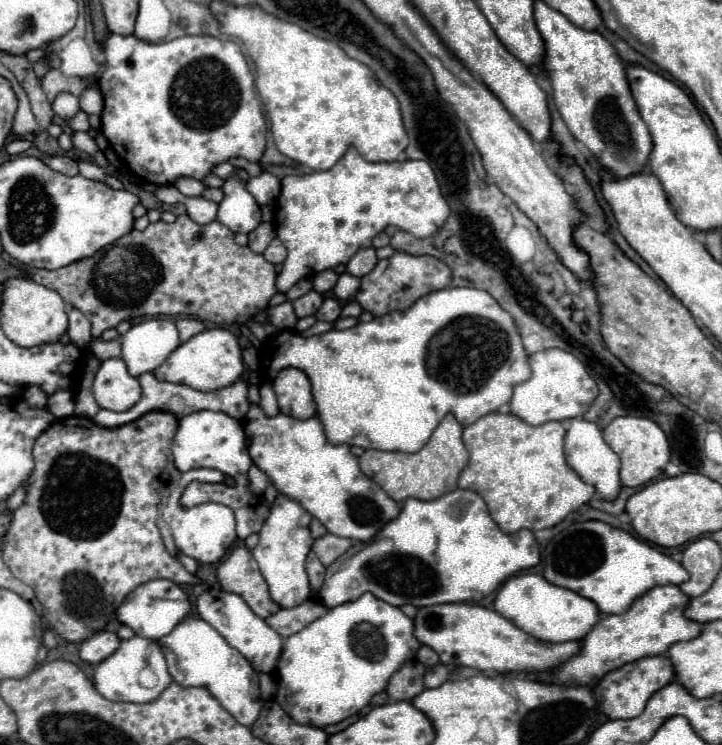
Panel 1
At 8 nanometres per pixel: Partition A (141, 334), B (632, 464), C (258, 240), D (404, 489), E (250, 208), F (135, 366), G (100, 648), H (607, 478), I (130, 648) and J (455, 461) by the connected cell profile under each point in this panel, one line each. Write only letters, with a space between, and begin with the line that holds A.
A F
B
C
D J
E
G
H
I

